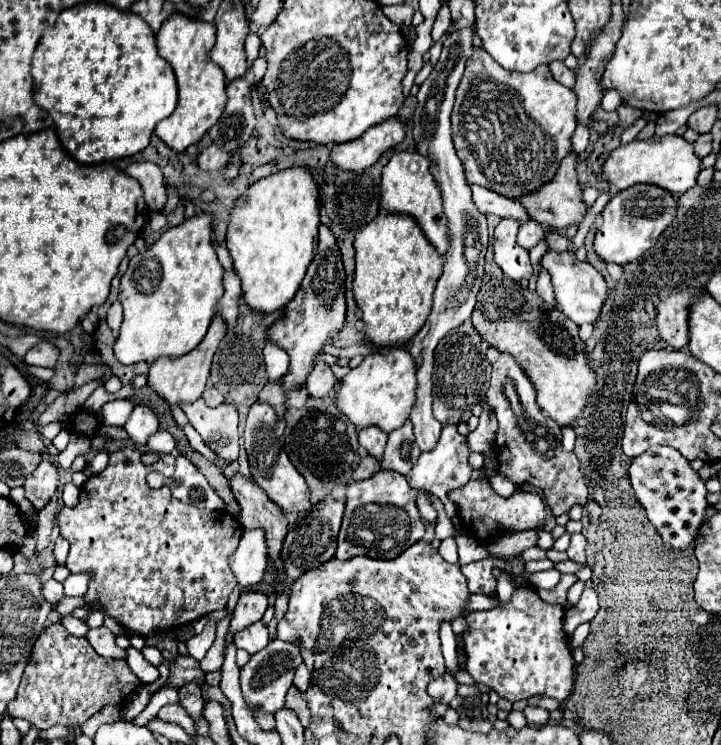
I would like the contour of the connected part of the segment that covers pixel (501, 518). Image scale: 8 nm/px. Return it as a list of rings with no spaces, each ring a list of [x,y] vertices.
[[[482,477],[476,481],[470,481],[468,485],[464,485],[460,489],[454,489],[452,493],[448,493],[448,499],[456,503],[458,515],[462,519],[462,525],[466,527],[466,531],[472,531],[482,541],[486,541],[490,535],[494,535],[494,531],[536,529],[538,525],[542,525],[544,515],[546,515],[546,505],[536,493],[516,489],[516,493],[510,499],[502,499],[500,495],[494,493],[488,479],[482,479]]]

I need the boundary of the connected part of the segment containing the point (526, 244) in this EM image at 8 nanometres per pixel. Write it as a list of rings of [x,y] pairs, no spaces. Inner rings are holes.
[[[524,221],[520,223],[518,245],[524,249],[532,249],[540,241],[542,235],[544,235],[544,227],[540,227],[536,221]]]

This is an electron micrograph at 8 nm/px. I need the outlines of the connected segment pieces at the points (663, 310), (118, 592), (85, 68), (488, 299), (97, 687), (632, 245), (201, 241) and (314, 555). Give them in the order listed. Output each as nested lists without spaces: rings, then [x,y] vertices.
[[[686,289],[660,301],[656,307],[656,329],[660,337],[674,349],[688,345],[688,305],[704,289]]]
[[[136,447],[116,449],[114,453],[110,453],[108,467],[102,473],[92,475],[82,485],[78,505],[74,509],[64,507],[60,511],[60,535],[70,541],[66,567],[72,573],[94,571],[88,591],[84,593],[86,613],[72,613],[78,619],[86,621],[92,611],[92,605],[100,603],[100,607],[120,625],[142,637],[148,637],[154,635],[154,631],[170,631],[178,625],[192,623],[226,605],[228,595],[238,585],[234,573],[228,567],[228,557],[238,547],[242,527],[238,519],[228,515],[224,509],[208,511],[174,499],[168,485],[160,489],[148,487],[146,475],[150,471],[160,471],[164,477],[172,477],[174,467],[176,459],[172,455],[162,455],[156,463],[144,465]]]
[[[100,1],[80,3],[58,15],[54,27],[42,35],[36,47],[32,77],[36,105],[52,115],[60,143],[82,165],[124,159],[146,149],[154,125],[172,115],[178,97],[174,71],[158,55],[154,33],[144,19]]]
[[[502,277],[480,287],[472,325],[490,347],[512,355],[526,371],[536,387],[536,403],[550,419],[560,427],[574,423],[594,391],[596,373],[588,367],[584,343],[578,335],[578,325],[572,319],[564,317],[558,307],[548,309],[536,291]]]
[[[54,623],[40,633],[32,647],[30,661],[24,669],[18,695],[10,701],[10,717],[28,719],[38,729],[48,729],[52,725],[76,727],[98,713],[106,703],[120,705],[142,681],[128,669],[124,659],[100,657],[84,637],[70,635],[60,623]]]
[[[636,185],[616,193],[602,211],[602,223],[594,235],[594,251],[604,263],[626,265],[642,257],[676,217],[676,197],[654,185]]]
[[[200,213],[192,219],[186,219],[178,227],[164,231],[150,249],[130,259],[128,269],[120,279],[120,303],[124,309],[124,319],[118,341],[114,343],[116,359],[124,365],[134,365],[140,361],[152,363],[158,357],[182,357],[190,353],[204,339],[214,315],[216,301],[224,291],[222,273],[224,269],[218,263],[212,245],[212,215]]]
[[[328,495],[328,497],[324,497],[322,505],[312,507],[312,511],[308,511],[304,515],[304,521],[286,535],[286,541],[282,547],[282,561],[284,561],[284,569],[286,569],[286,575],[290,581],[300,577],[308,569],[320,567],[322,563],[326,563],[328,559],[334,557],[336,537],[338,537],[340,523],[342,523],[342,513],[344,513],[344,499],[334,499],[332,495]]]

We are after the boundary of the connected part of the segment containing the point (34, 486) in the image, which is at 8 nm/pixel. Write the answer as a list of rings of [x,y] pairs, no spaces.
[[[42,461],[24,483],[26,499],[38,511],[50,501],[56,489],[58,489],[58,467],[52,461]]]

